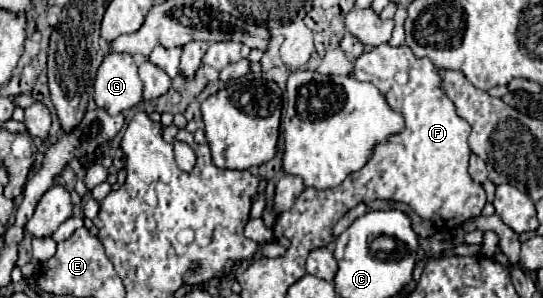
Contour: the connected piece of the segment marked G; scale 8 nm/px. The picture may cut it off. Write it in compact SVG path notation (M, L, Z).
M110 52L98 68L94 80L94 102L108 114L120 114L142 100L138 66L130 54Z

